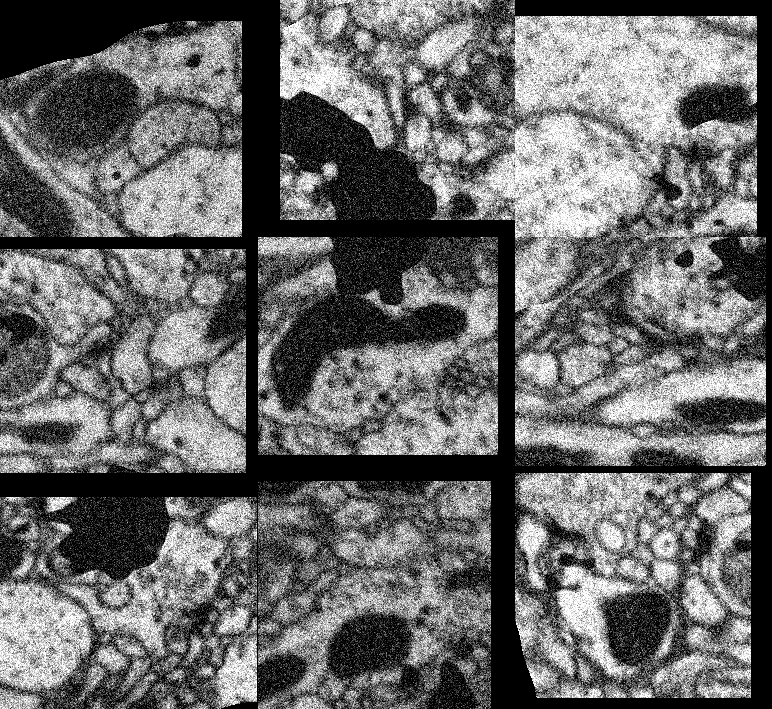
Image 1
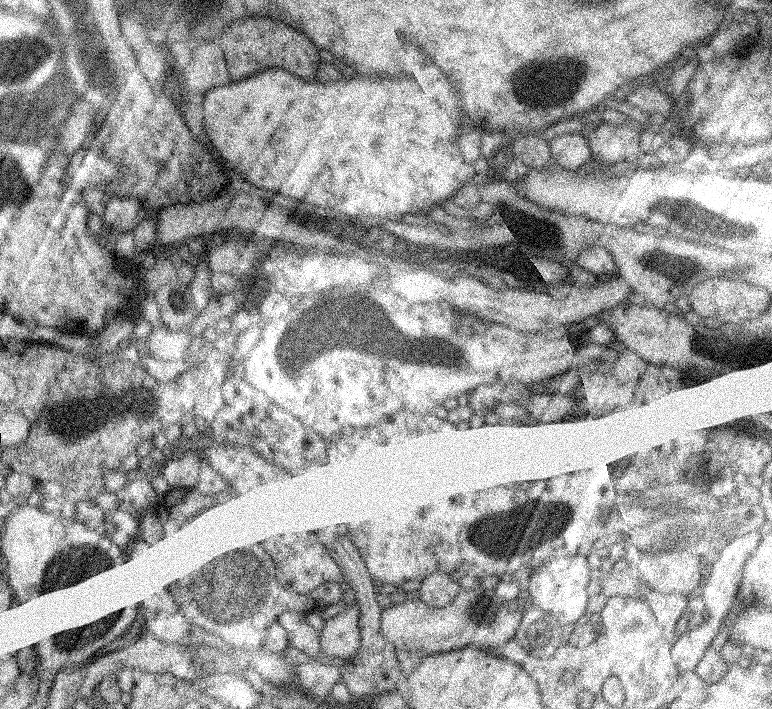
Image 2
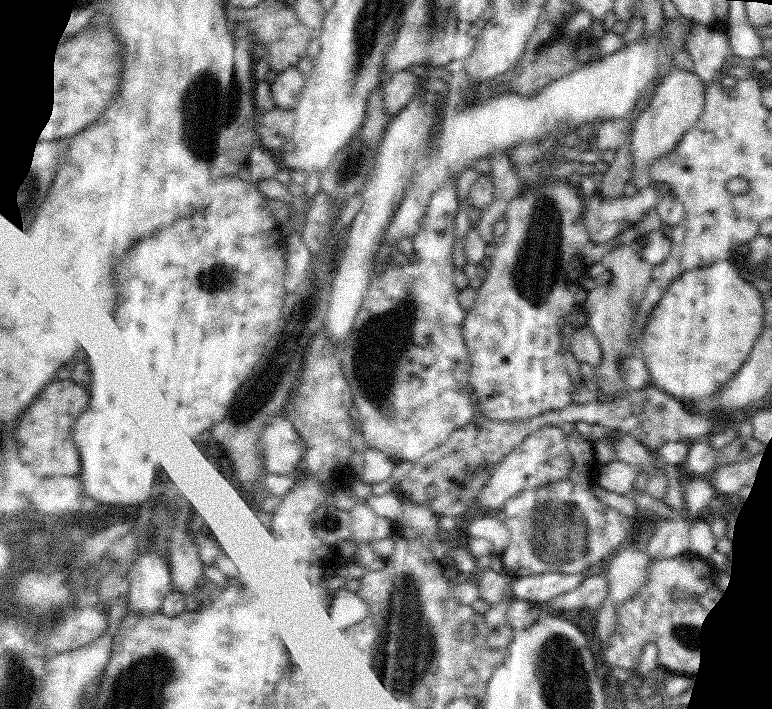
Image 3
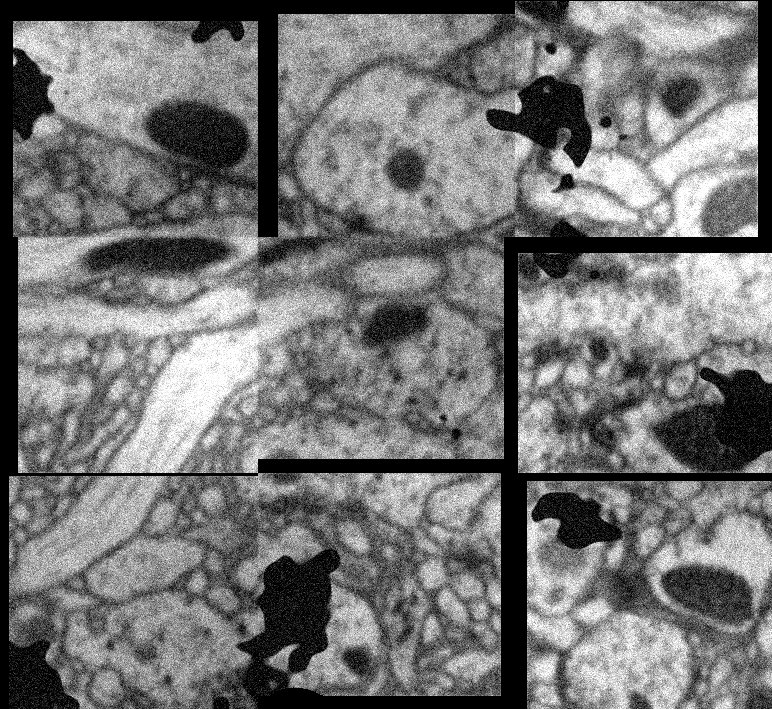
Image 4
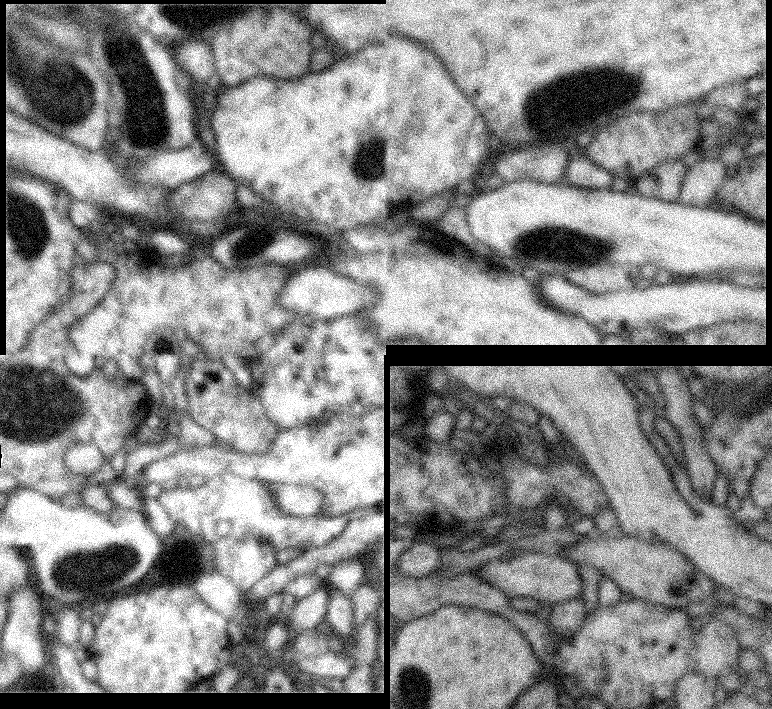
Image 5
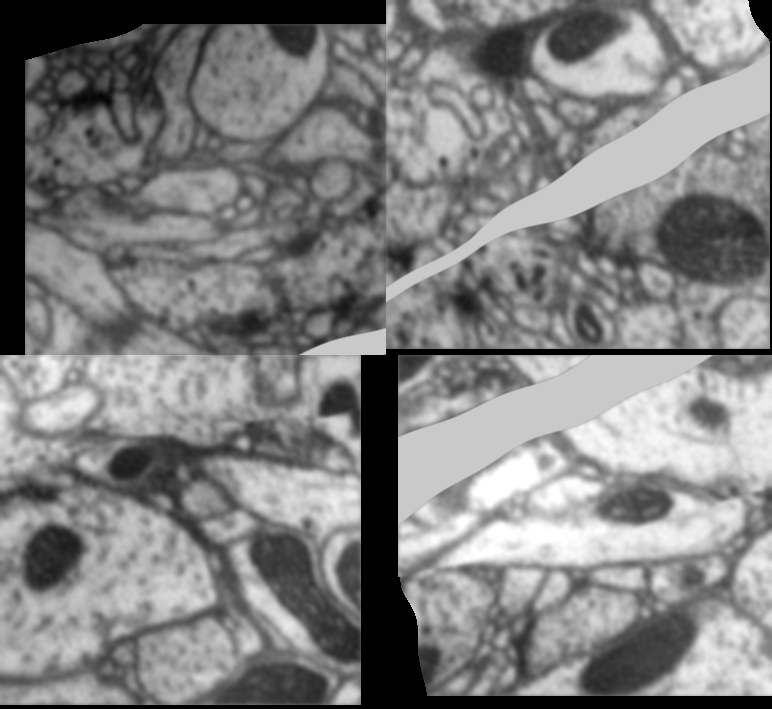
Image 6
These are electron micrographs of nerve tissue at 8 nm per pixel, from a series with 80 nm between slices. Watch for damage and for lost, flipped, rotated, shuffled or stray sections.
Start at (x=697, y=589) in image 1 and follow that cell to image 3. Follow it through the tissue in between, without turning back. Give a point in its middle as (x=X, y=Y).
(x=590, y=595)

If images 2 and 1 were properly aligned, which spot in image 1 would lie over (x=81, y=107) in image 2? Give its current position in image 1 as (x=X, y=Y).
(x=8, y=231)

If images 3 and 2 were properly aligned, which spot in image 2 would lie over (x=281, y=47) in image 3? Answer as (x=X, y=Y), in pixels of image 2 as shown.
(x=613, y=132)

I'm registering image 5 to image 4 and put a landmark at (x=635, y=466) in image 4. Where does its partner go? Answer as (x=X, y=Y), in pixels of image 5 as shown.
(x=122, y=434)

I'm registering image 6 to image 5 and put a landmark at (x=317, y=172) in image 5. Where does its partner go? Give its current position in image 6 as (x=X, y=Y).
(x=98, y=530)

